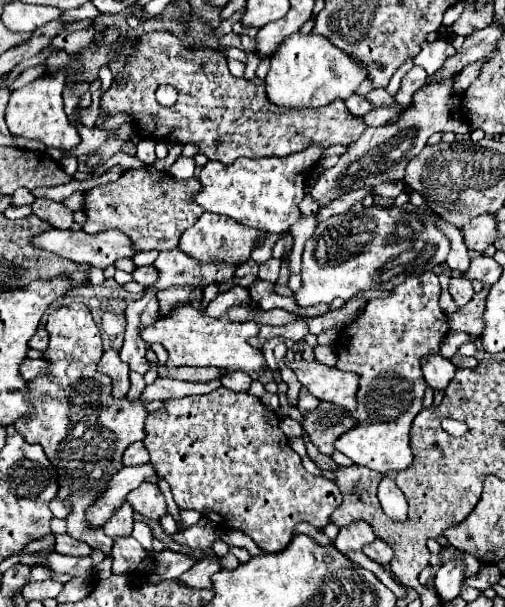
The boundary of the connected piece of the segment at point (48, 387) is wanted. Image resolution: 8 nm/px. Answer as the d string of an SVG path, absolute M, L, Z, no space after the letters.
M74 303L70 307L60 307L50 311L48 323L48 347L44 351L44 359L50 363L48 373L36 377L28 383L28 399L32 399L32 413L16 419L16 431L26 439L26 443L42 445L46 457L52 461L58 471L60 481L60 499L72 501L72 511L68 515L68 535L84 541L92 549L100 549L104 555L112 549L112 539L128 537L132 533L132 517L134 511L124 503L114 517L102 529L88 529L84 523L84 511L92 505L104 491L108 479L122 469L122 453L124 449L144 439L144 419L146 409L144 401L166 401L180 399L186 395L200 395L218 389L220 379L208 383L188 383L178 379L156 379L156 383L148 385L142 393L142 401L130 403L124 399L114 399L110 395L112 381L110 377L96 371L96 363L100 361L104 349L100 331L92 319L90 309L84 303Z

